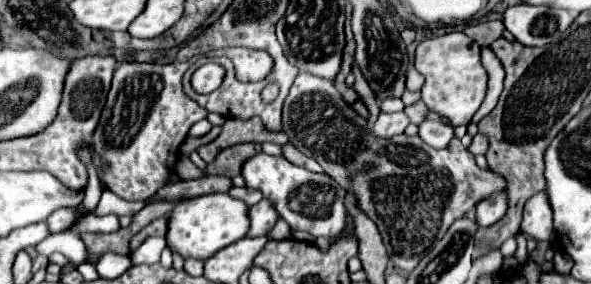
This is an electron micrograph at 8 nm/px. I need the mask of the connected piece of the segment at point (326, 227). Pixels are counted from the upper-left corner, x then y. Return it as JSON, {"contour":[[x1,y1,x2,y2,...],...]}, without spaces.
{"contour":[[260,152,246,160,242,166,242,176,246,178,246,186,260,190,264,198,274,200,280,218,286,220,292,228,306,230,314,238,324,236,330,240,336,240,344,234,348,226,348,208,344,204,346,190,328,174,308,172,306,168,294,166,284,158]]}

